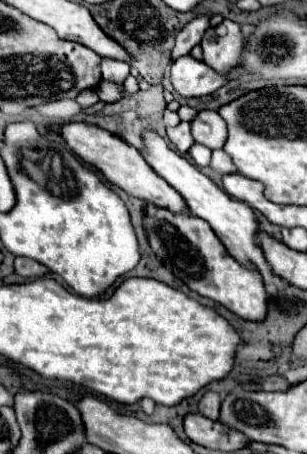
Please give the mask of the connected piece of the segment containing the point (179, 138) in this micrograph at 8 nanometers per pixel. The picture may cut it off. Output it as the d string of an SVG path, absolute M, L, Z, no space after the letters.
M180 123L176 127L168 127L168 139L178 147L180 153L188 153L190 147L194 145L194 137L190 133L190 123Z

